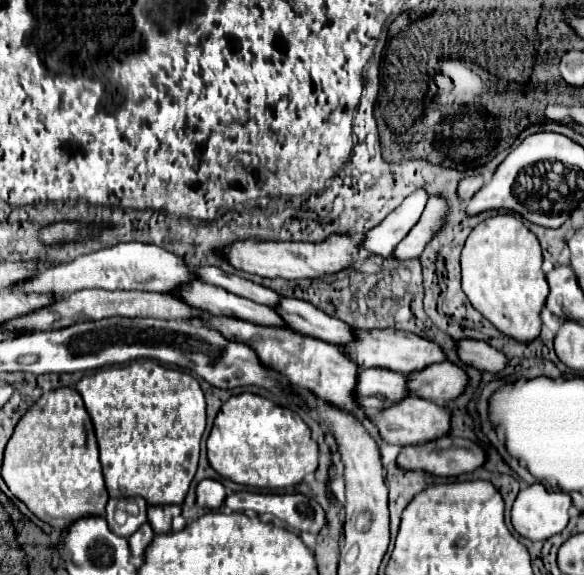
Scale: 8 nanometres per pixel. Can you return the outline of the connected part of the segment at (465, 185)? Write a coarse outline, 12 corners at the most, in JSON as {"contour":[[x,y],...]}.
{"contour":[[477,175],[461,179],[457,195],[461,201],[477,193],[483,179]]}

